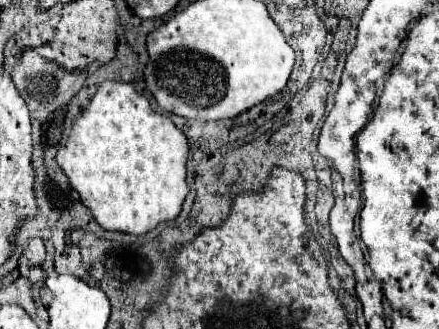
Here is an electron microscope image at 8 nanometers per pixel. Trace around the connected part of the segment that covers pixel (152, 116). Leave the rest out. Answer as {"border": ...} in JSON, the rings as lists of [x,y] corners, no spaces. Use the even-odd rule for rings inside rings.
{"border":[[[105,80],[89,106],[75,118],[71,134],[63,150],[57,152],[57,164],[69,178],[71,188],[81,196],[81,202],[91,210],[93,218],[105,230],[127,234],[145,234],[159,222],[179,216],[187,196],[185,164],[189,158],[189,142],[185,134],[171,122],[169,116],[151,110],[149,100],[141,96],[131,84]]]}

